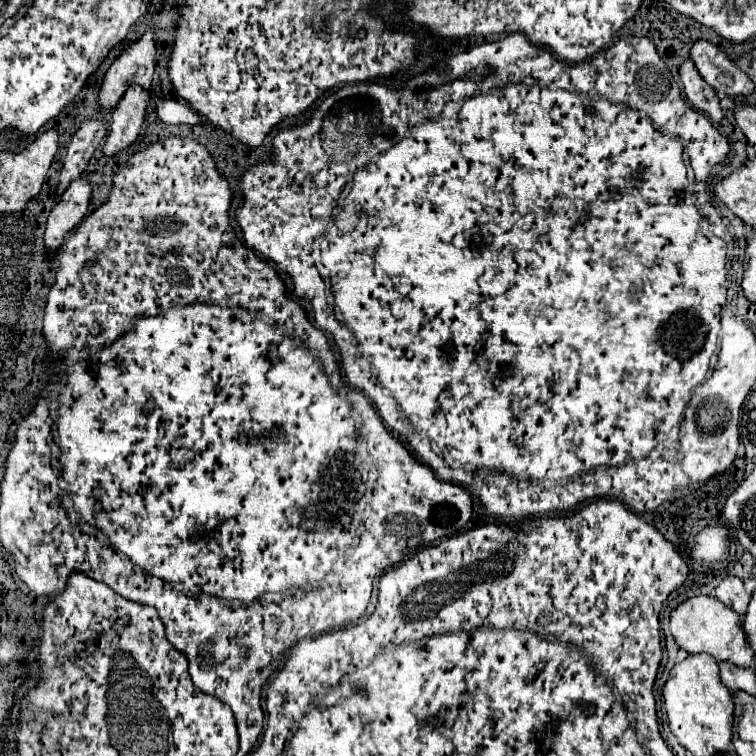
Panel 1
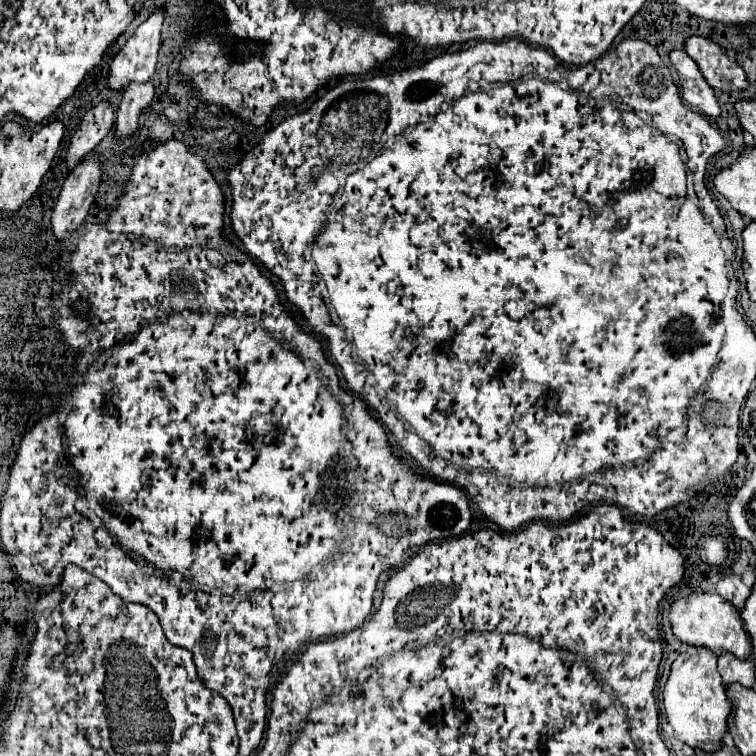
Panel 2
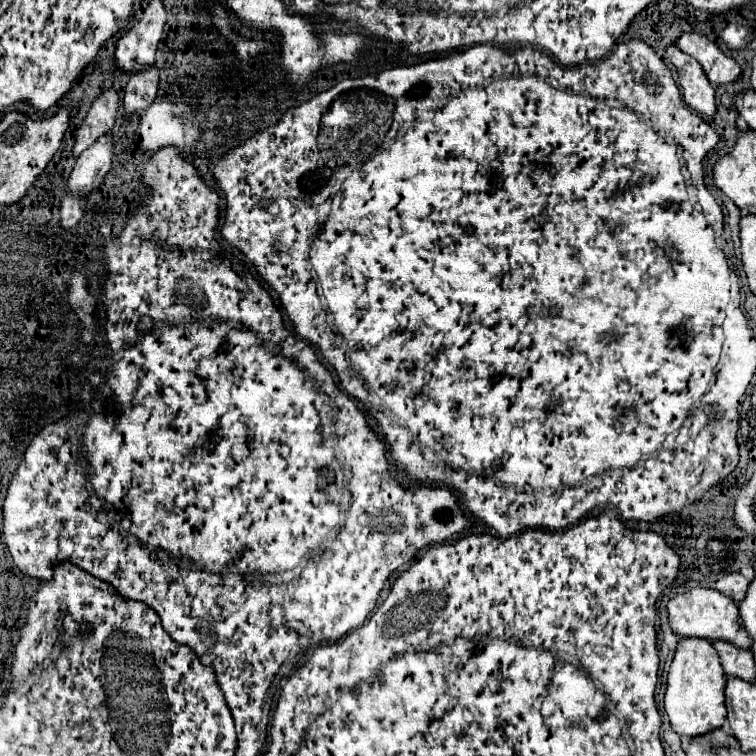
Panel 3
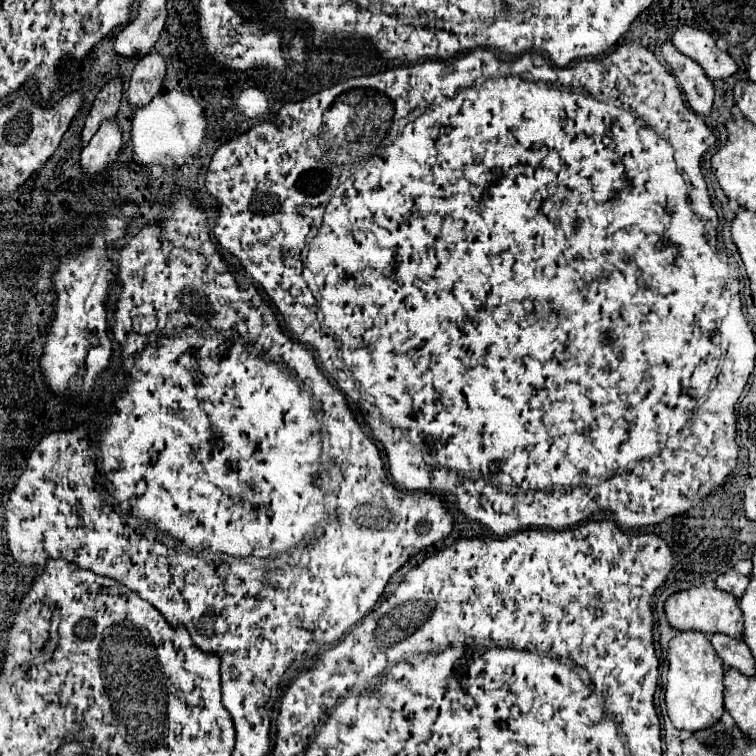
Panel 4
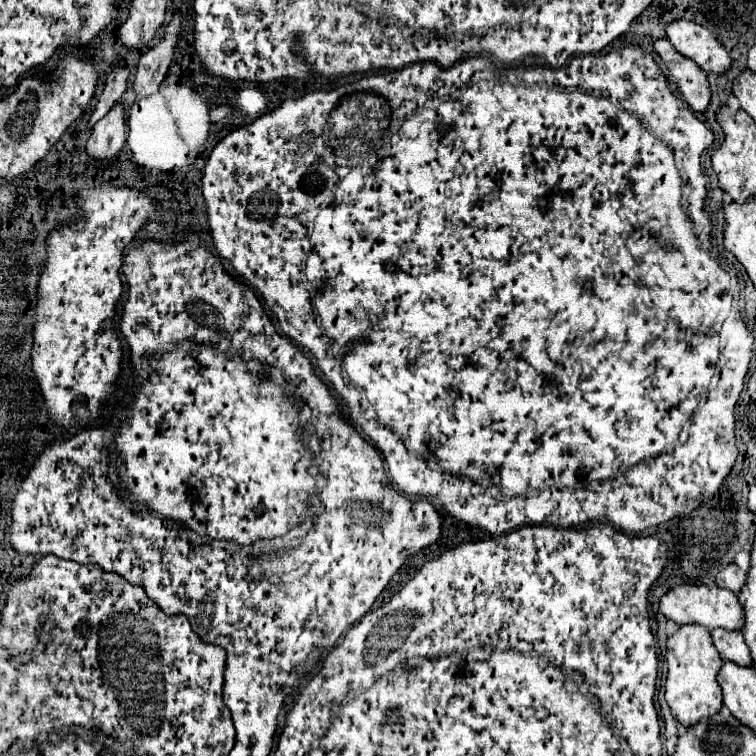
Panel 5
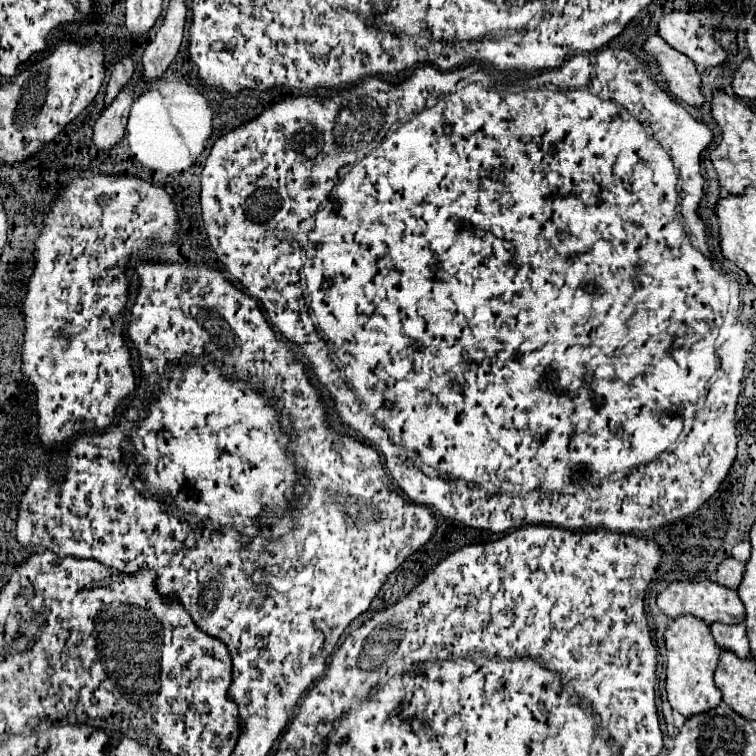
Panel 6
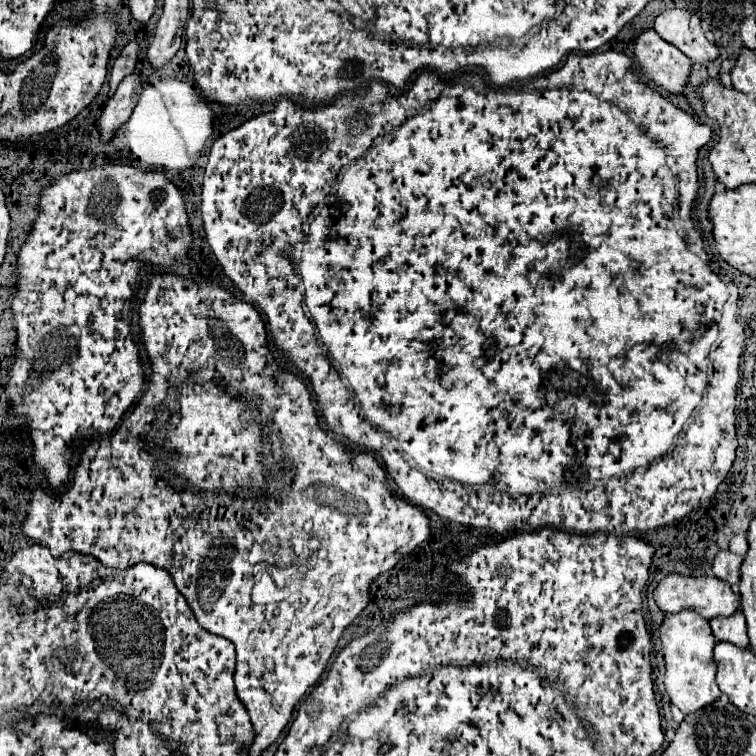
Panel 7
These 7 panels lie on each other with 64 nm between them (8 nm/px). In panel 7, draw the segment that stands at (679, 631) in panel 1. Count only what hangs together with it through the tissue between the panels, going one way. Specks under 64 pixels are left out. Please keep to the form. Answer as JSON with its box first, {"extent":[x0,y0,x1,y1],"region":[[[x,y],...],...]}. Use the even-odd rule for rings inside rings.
{"extent":[654,574,740,620],"region":[[[668,574],[654,590],[654,600],[658,608],[666,614],[674,614],[680,610],[694,610],[706,620],[712,616],[728,616],[740,608],[738,596],[732,592],[730,584],[716,576],[684,576],[684,574]]]}

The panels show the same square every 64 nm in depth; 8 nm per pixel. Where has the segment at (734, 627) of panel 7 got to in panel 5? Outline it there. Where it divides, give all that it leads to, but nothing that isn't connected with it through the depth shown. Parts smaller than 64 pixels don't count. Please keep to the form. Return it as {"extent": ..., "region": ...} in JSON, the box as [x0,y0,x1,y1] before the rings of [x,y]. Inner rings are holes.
{"extent":[712,628,752,666],"region":[[[714,628],[712,630],[714,646],[718,648],[722,660],[732,660],[736,664],[748,666],[752,664],[750,648],[744,642],[742,630],[726,630],[726,628]]]}

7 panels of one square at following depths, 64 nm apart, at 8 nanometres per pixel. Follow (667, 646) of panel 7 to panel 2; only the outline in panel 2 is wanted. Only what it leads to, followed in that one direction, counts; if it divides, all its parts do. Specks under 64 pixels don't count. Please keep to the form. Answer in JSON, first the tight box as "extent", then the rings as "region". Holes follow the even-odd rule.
{"extent":[664,646,730,752],"region":[[[686,646],[686,650],[674,660],[664,690],[664,708],[674,736],[692,748],[702,748],[704,752],[712,752],[720,746],[726,732],[726,718],[730,714],[726,686],[718,672],[716,660],[718,658],[710,648]]]}

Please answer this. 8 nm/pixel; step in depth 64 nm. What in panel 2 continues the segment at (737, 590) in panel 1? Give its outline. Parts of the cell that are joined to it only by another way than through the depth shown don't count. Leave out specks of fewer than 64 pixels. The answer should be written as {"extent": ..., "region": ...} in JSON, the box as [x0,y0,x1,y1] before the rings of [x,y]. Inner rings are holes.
{"extent":[716,574,750,610],"region":[[[730,574],[730,576],[722,578],[722,580],[718,580],[716,592],[718,592],[720,596],[724,596],[730,604],[734,604],[734,606],[740,608],[740,610],[742,610],[746,598],[750,596],[750,588],[748,588],[748,586],[742,582],[742,578],[736,576],[736,574]]]}

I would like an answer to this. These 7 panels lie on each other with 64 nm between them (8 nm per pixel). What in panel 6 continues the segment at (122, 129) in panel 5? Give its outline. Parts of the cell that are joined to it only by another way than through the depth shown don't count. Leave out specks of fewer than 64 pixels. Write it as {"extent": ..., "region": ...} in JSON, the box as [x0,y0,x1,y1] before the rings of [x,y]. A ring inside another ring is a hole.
{"extent":[92,86,136,150],"region":[[[124,86],[120,94],[114,98],[114,102],[98,116],[94,124],[94,138],[92,138],[98,148],[106,150],[114,146],[118,140],[122,140],[134,98],[136,92],[130,86]]]}

